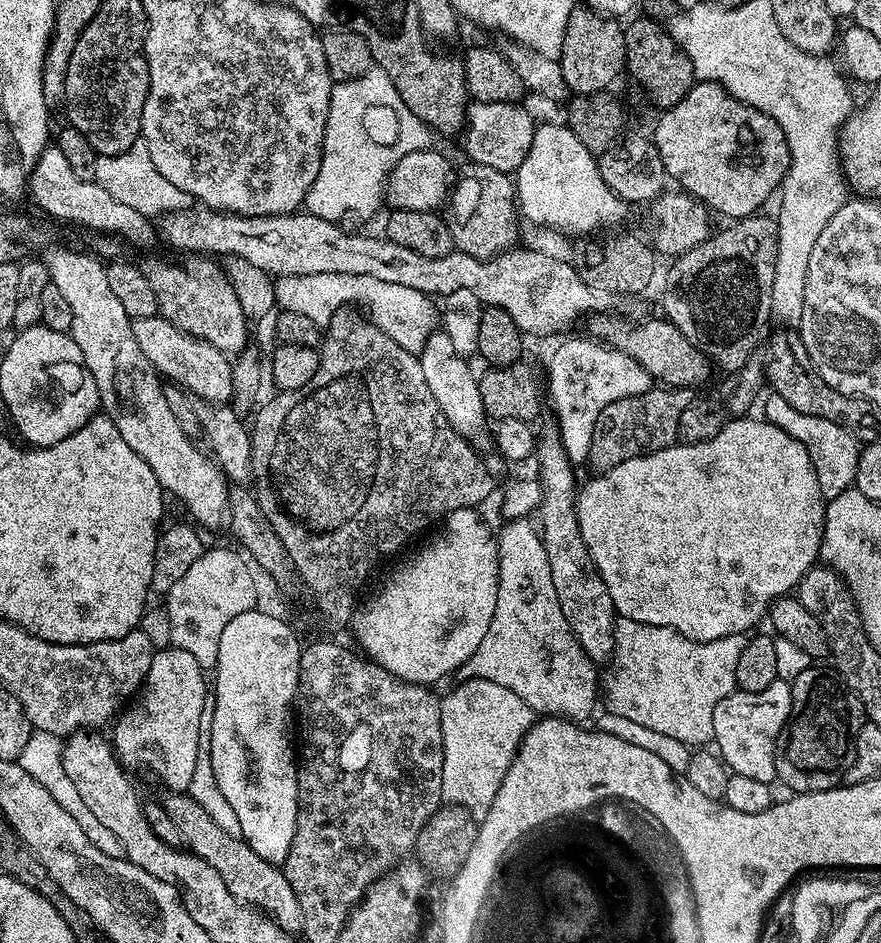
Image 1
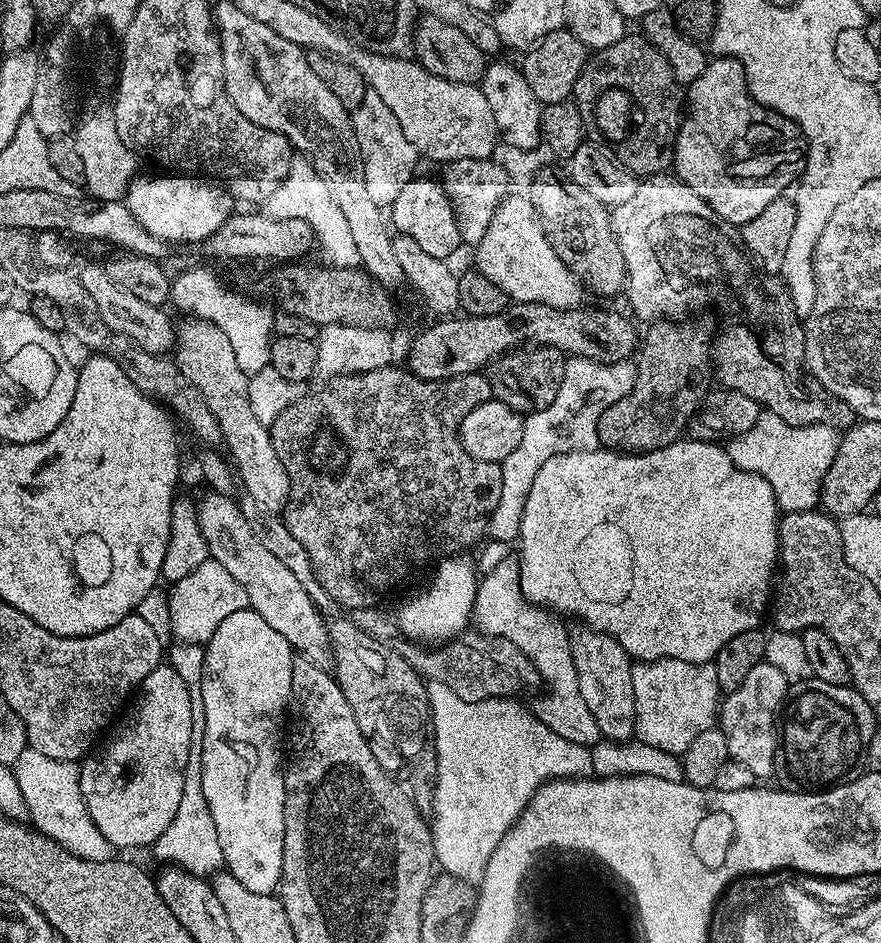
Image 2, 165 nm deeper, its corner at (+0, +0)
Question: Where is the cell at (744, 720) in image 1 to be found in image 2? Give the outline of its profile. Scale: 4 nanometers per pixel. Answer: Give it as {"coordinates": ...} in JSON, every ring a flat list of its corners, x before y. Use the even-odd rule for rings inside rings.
{"coordinates":[[761,662,746,674,742,686,738,690,727,693,723,697,718,713,718,727,726,734,726,746,729,757,742,766,747,766,756,776,757,781,773,775,776,770,776,742,778,739,778,717,782,705,788,695,790,682,782,674,766,662]]}

